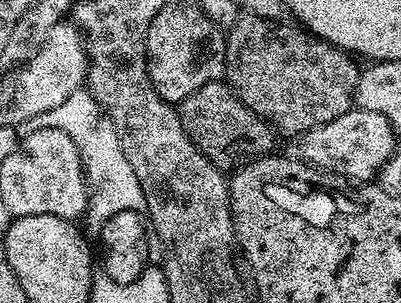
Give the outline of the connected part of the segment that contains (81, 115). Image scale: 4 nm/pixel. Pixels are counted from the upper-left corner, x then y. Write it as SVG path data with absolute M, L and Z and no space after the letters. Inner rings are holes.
M80 91L69 95L61 107L53 107L53 111L45 111L29 122L31 129L56 129L65 131L79 152L83 164L83 175L87 178L87 211L85 222L92 231L103 228L103 224L117 211L146 210L145 195L141 191L141 183L137 183L137 175L133 175L133 167L129 167L129 159L125 159L125 151L121 151L121 143L117 139L117 131L107 118L103 108L91 98L91 94Z

